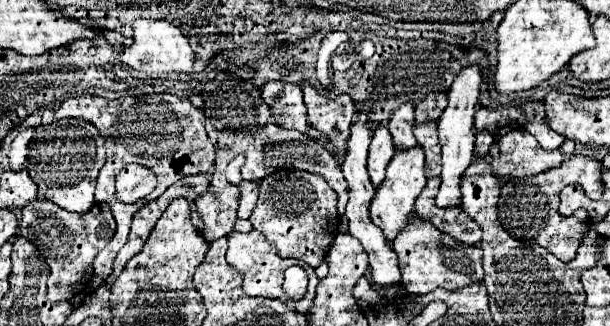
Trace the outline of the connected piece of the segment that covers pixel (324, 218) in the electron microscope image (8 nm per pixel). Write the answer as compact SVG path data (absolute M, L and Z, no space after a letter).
M293 169L271 173L261 179L259 189L259 201L251 215L253 227L277 247L281 257L299 259L311 267L321 265L339 229L337 193L321 175Z

